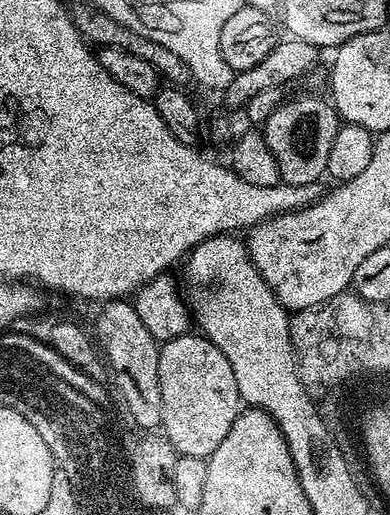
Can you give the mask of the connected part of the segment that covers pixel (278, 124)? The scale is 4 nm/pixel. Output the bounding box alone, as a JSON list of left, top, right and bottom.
[263,95,339,185]

